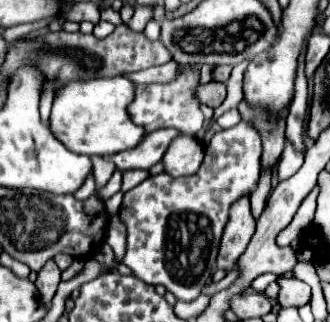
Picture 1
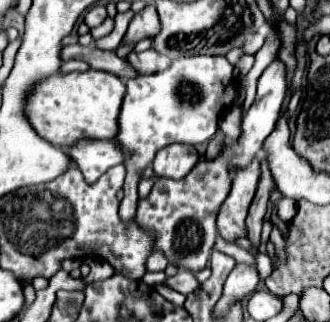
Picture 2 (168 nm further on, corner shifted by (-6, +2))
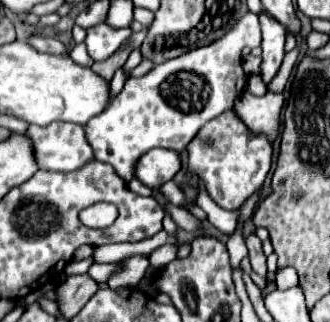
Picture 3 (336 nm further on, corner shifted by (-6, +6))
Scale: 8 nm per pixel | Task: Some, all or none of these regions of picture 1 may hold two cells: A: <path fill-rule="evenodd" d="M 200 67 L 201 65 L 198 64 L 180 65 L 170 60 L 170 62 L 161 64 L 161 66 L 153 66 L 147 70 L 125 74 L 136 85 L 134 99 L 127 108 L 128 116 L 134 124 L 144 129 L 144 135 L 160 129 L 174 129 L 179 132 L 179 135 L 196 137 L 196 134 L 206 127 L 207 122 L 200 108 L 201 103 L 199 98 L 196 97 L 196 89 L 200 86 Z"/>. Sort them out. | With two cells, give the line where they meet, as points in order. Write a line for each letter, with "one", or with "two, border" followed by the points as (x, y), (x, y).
A: two, border (180, 65), (176, 70), (176, 75), (169, 81), (136, 85)

